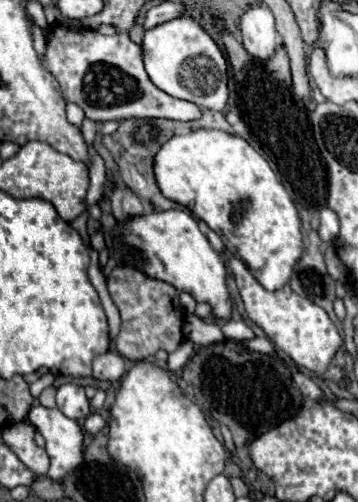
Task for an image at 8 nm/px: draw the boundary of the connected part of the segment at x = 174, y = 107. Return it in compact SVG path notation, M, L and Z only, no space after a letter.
M56 25L46 35L42 65L58 81L62 97L68 103L82 107L84 115L94 123L132 117L194 121L202 115L194 103L166 95L148 79L142 65L142 49L132 43L126 33L116 33L110 37L94 29L64 29L62 25Z

